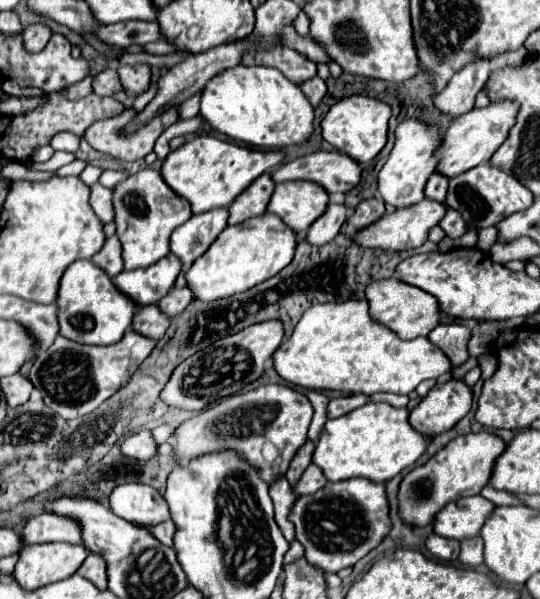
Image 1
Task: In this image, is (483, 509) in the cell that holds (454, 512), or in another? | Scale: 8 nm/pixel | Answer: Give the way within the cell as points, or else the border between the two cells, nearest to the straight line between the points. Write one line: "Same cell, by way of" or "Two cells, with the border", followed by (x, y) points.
Same cell, by way of (469, 515)

